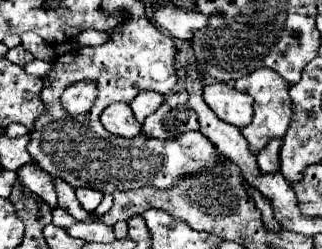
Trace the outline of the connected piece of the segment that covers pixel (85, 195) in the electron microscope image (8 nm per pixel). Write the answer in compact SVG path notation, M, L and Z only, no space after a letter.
M81 187L81 189L75 189L75 193L77 193L77 199L83 205L83 209L89 211L89 213L93 213L97 209L97 205L101 203L101 199L103 199L103 193L95 191L95 189L83 189Z

